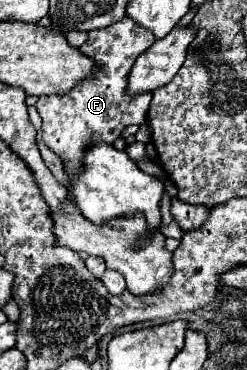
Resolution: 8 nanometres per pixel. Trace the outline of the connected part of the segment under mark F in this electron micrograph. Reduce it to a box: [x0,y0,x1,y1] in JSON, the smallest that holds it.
[36,18,156,174]

